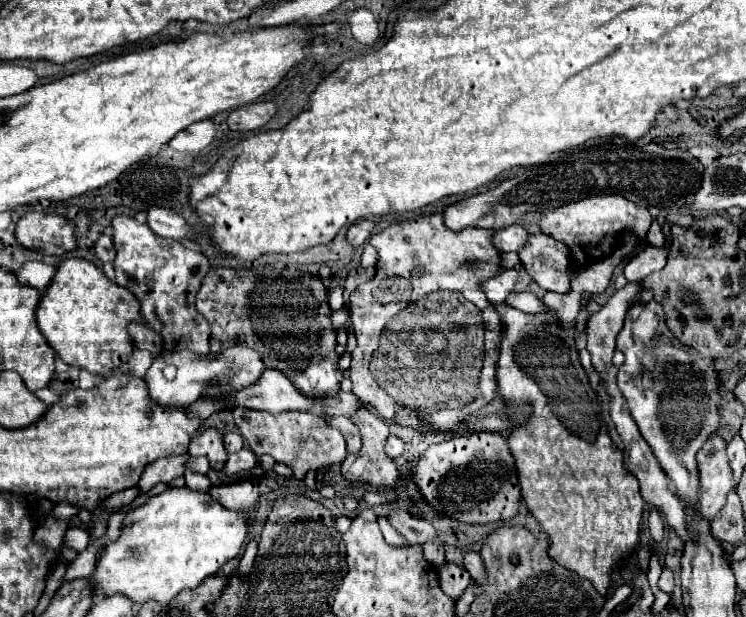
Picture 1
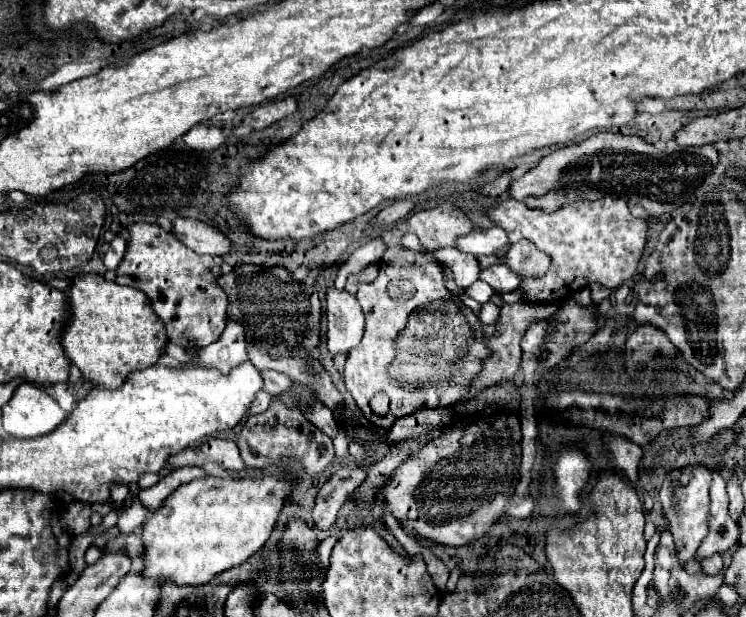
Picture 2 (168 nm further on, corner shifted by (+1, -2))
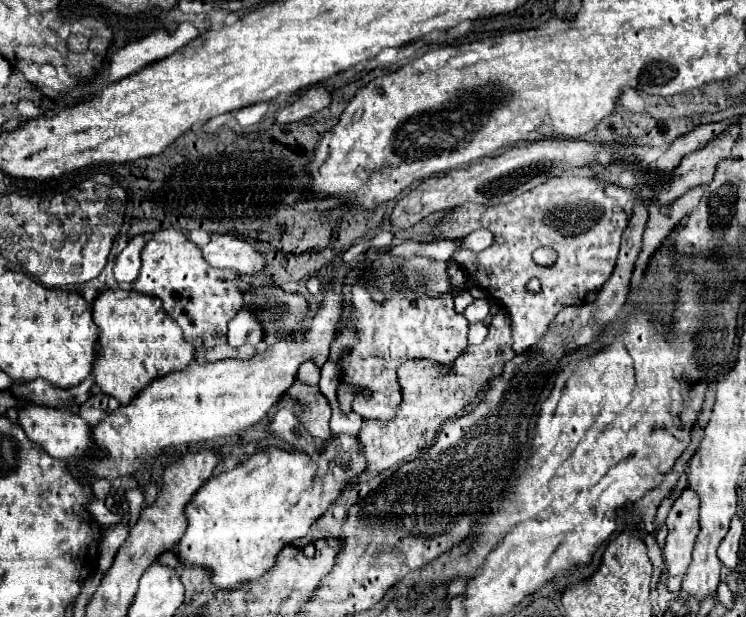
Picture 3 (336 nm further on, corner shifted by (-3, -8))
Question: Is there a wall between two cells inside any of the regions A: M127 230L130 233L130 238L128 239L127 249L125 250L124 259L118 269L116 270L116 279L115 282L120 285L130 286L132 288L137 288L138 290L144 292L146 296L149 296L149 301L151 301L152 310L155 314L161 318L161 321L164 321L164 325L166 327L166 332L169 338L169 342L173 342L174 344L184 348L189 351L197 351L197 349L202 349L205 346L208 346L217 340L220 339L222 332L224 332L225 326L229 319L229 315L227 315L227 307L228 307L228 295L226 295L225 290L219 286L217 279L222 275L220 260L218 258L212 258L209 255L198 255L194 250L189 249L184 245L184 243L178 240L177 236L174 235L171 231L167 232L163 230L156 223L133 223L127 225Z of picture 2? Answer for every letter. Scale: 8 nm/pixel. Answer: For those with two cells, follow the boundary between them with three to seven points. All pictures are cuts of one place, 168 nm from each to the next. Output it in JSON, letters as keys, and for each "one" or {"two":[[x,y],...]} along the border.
{"A":"one"}

